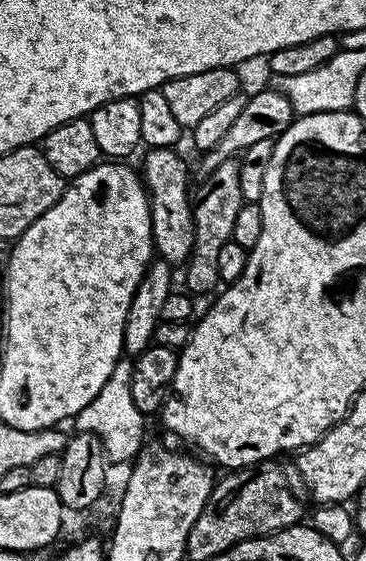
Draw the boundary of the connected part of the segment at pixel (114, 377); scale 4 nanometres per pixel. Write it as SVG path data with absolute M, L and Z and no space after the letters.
M120 358L115 363L113 374L109 374L109 382L105 382L105 386L97 390L97 398L93 398L93 402L89 402L89 406L85 406L85 410L79 412L75 418L76 431L91 432L103 441L103 449L112 465L130 463L145 446L146 417L137 410L133 394L129 390L132 367L130 359Z

